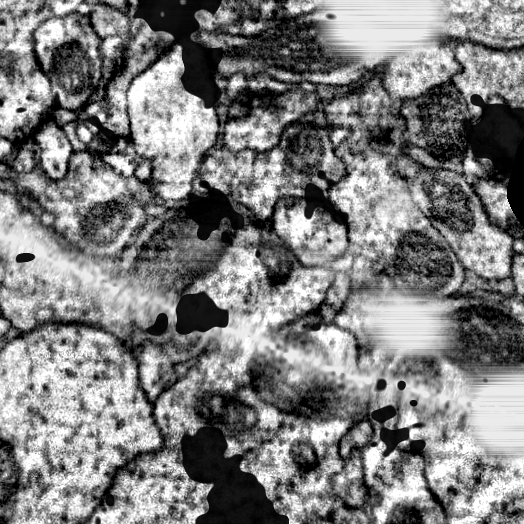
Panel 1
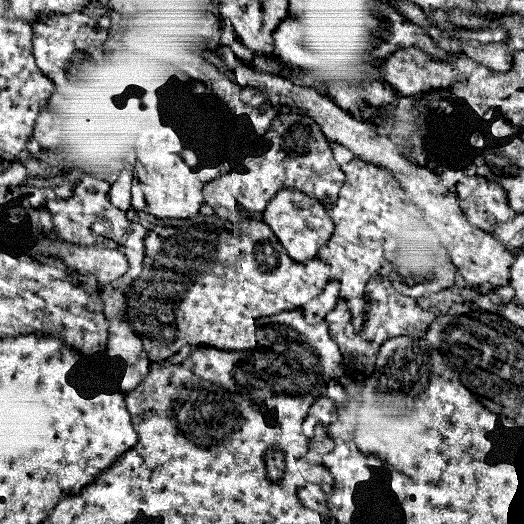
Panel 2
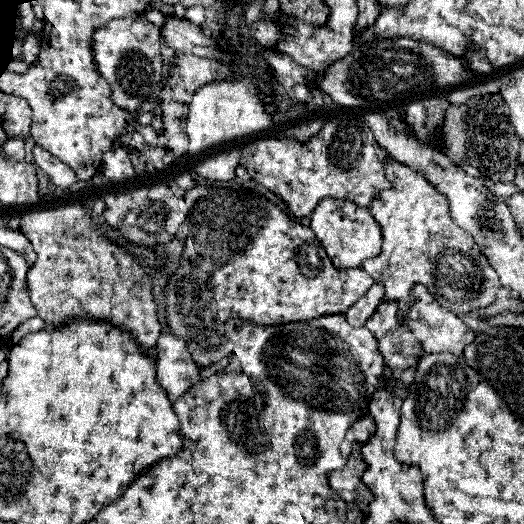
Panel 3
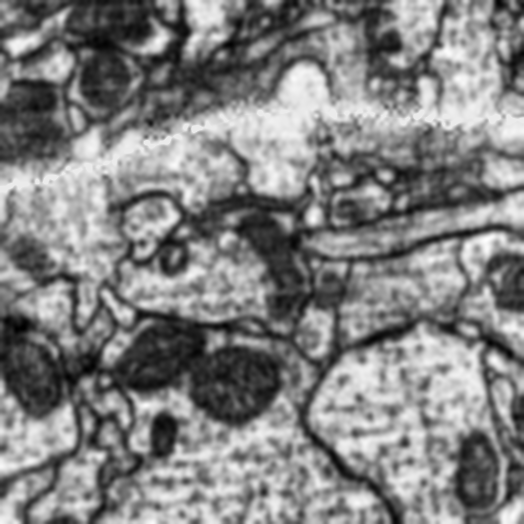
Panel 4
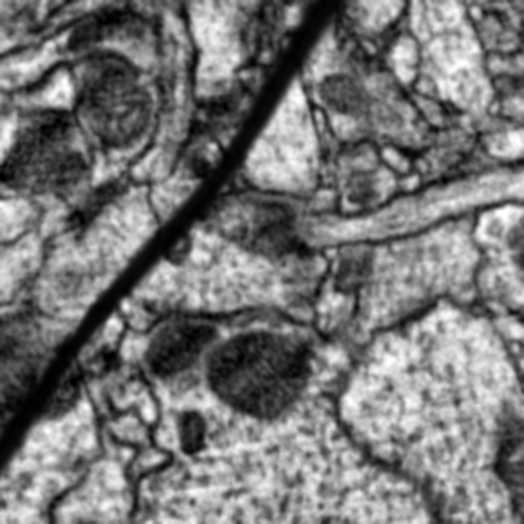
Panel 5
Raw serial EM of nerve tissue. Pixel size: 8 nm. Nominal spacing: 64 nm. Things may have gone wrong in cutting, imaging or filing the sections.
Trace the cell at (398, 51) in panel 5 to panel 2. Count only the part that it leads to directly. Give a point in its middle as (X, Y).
(48, 129)

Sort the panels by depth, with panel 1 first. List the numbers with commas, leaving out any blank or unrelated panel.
1, 3, 2, 4, 5

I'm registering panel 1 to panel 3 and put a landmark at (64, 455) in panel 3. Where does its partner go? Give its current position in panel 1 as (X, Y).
(49, 462)

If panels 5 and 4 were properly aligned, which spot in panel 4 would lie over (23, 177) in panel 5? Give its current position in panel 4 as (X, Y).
(5, 148)

